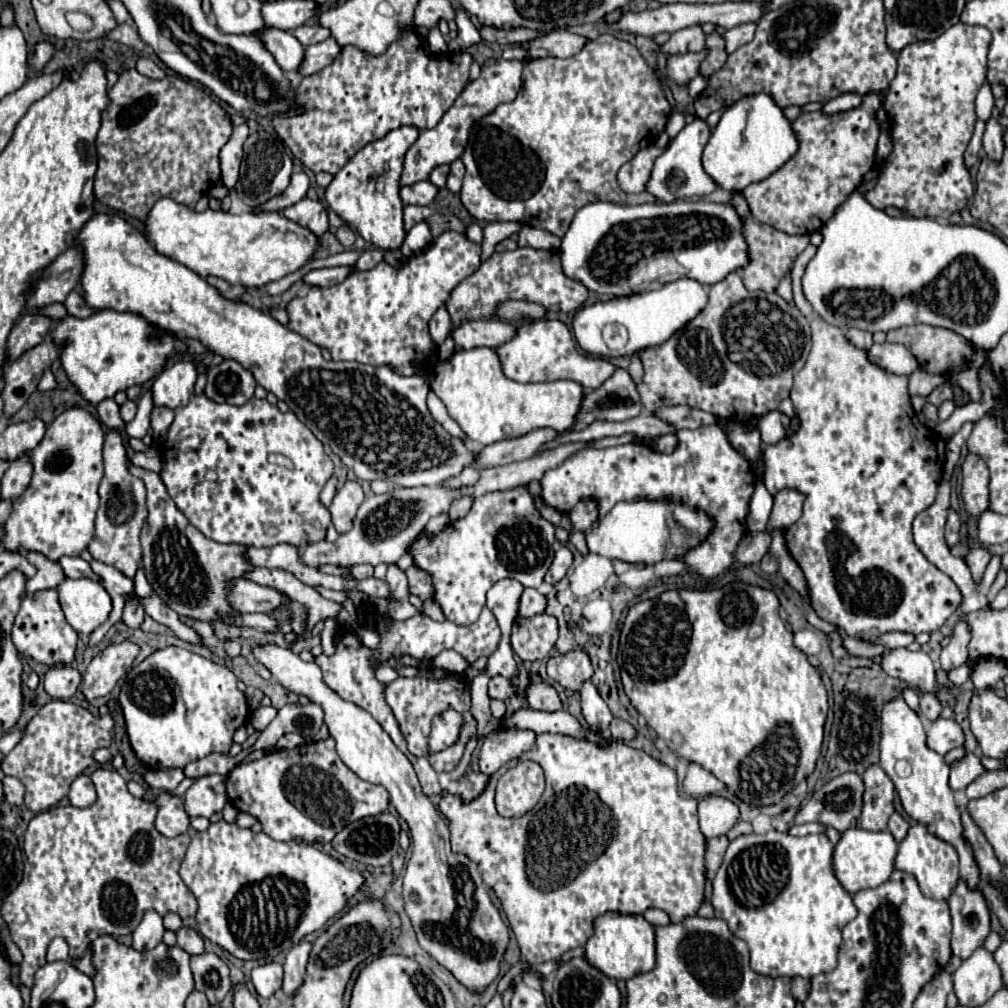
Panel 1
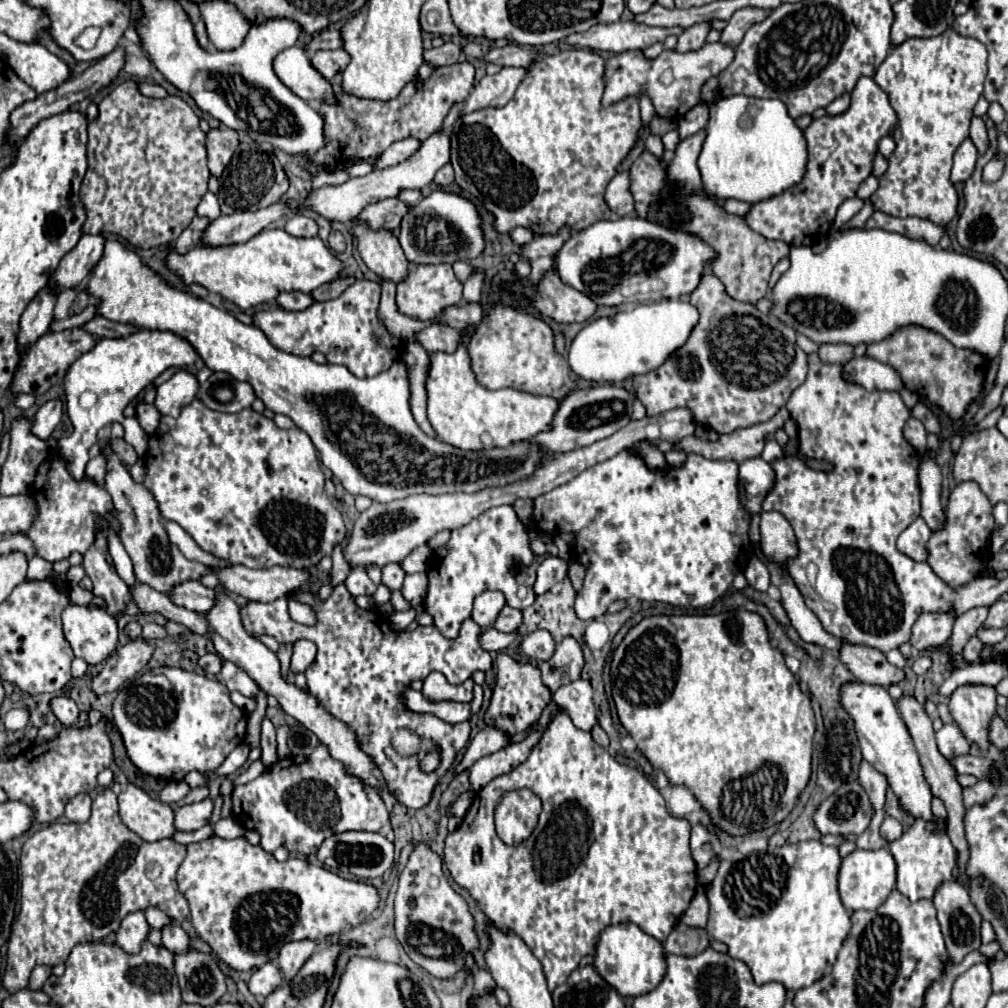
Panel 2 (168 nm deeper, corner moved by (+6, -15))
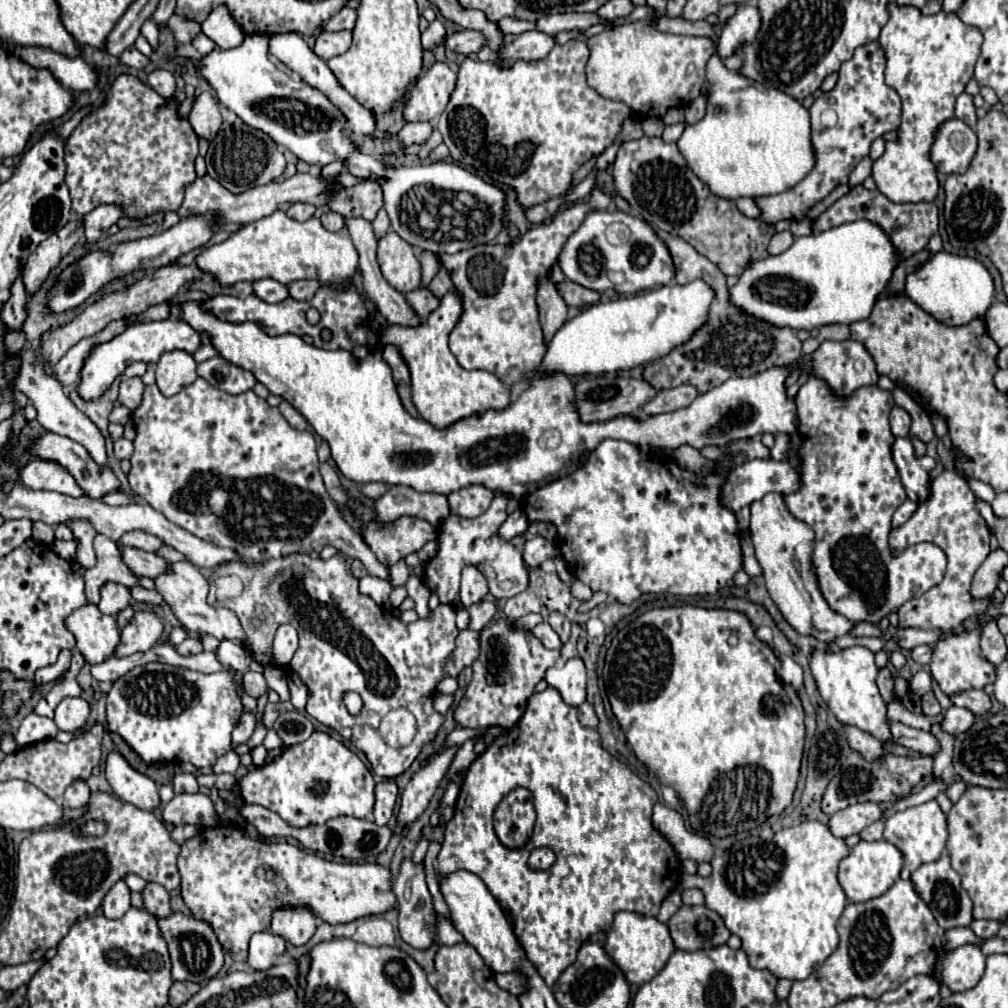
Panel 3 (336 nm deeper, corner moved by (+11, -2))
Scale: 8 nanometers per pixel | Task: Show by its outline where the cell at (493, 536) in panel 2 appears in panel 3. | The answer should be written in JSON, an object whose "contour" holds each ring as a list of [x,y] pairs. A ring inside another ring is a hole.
{"contour":[[[495,491],[495,499],[491,507],[473,519],[463,519],[459,515],[449,515],[441,527],[439,527],[439,549],[433,559],[425,563],[425,583],[427,587],[437,593],[441,603],[453,605],[459,597],[459,579],[461,571],[467,565],[477,567],[487,579],[489,579],[489,591],[497,599],[509,599],[521,591],[527,589],[527,569],[523,565],[521,551],[511,545],[509,541],[503,541],[499,537],[499,527],[507,519],[507,497],[501,491]],[[509,581],[511,587],[503,587],[503,583]]]}

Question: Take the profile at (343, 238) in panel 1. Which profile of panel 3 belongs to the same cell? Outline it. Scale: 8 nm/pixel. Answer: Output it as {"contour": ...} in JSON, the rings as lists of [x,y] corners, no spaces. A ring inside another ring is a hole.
{"contour":[[[329,211],[329,213],[323,213],[321,215],[321,223],[323,223],[323,227],[327,227],[327,231],[341,231],[343,217],[339,213]]]}

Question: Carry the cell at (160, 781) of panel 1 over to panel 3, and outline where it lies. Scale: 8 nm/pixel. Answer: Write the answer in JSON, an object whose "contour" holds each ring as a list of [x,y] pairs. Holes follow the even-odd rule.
{"contour":[[[177,773],[173,777],[175,793],[197,793],[197,779],[189,773]]]}

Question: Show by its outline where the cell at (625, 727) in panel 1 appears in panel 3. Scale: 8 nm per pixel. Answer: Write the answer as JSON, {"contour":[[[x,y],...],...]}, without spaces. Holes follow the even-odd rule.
{"contour":[[[585,701],[581,707],[579,707],[579,721],[585,725],[585,727],[597,727],[597,715],[595,715],[595,709]]]}

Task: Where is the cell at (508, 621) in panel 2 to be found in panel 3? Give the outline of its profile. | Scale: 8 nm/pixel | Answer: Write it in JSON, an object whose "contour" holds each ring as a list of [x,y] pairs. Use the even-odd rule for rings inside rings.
{"contour":[[[479,601],[479,603],[471,605],[467,611],[471,613],[471,625],[469,625],[469,629],[481,631],[483,627],[487,627],[493,621],[493,617],[497,613],[497,605],[493,601]]]}

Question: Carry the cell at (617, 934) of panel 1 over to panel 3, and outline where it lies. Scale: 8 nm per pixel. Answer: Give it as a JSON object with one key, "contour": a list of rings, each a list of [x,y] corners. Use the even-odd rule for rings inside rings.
{"contour":[[[619,911],[615,915],[615,921],[607,933],[607,939],[603,943],[607,955],[617,963],[617,967],[625,973],[629,983],[643,985],[651,981],[667,963],[671,953],[675,951],[675,945],[671,941],[669,929],[665,923],[657,921],[655,917],[639,915],[639,913],[627,913]]]}

